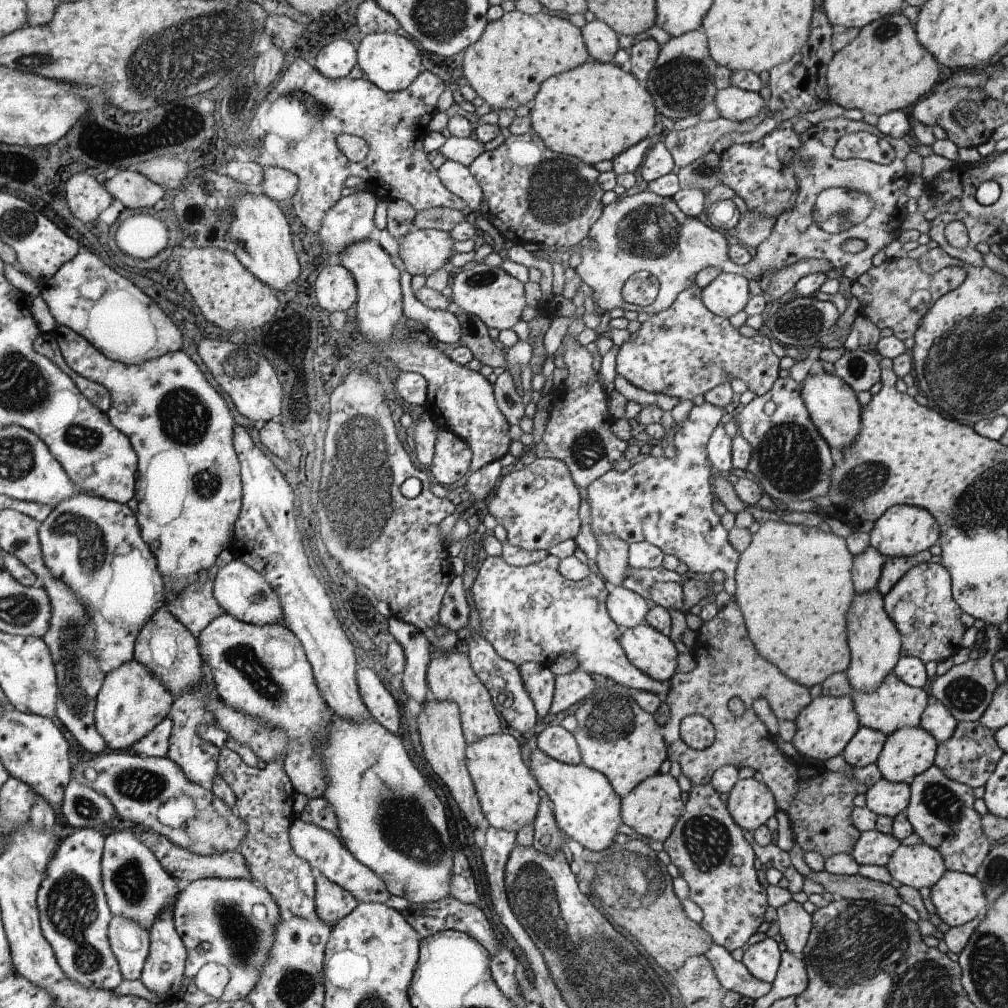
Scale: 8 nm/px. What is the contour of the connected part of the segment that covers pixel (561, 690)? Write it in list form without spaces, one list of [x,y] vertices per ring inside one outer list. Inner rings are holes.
[[[582,668],[555,676],[555,691],[551,702],[550,713],[564,712],[576,702],[594,694],[594,680],[589,672]]]

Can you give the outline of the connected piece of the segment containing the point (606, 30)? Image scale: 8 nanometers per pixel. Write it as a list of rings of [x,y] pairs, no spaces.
[[[598,19],[587,22],[581,30],[592,60],[612,63],[614,54],[620,49],[617,31]]]

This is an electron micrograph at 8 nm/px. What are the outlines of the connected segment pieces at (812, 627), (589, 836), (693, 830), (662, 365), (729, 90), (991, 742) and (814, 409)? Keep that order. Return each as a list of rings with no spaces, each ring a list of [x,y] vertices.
[[[781,519],[777,521],[766,521],[760,525],[760,528],[753,534],[750,546],[740,554],[740,562],[737,565],[735,594],[733,599],[737,602],[741,613],[745,618],[745,625],[750,640],[756,647],[756,650],[768,662],[776,665],[782,674],[785,674],[790,680],[800,683],[805,687],[812,687],[814,684],[822,684],[831,674],[845,672],[851,661],[851,652],[847,641],[847,622],[846,610],[850,608],[850,602],[853,601],[855,588],[852,580],[853,554],[848,550],[847,542],[844,537],[840,537],[832,531],[824,532],[818,527],[810,527],[801,524],[787,524]]]
[[[540,749],[531,752],[530,770],[541,790],[550,797],[557,826],[570,839],[576,840],[583,848],[589,848],[592,852],[604,850],[614,844],[612,840],[624,820],[620,820],[620,798],[605,774],[592,770],[582,762],[577,765],[561,763]]]
[[[710,782],[706,785],[692,785],[688,792],[688,801],[682,818],[674,825],[673,833],[663,842],[664,849],[671,863],[679,870],[679,876],[684,878],[690,889],[690,900],[698,904],[704,917],[701,925],[709,931],[713,942],[722,945],[730,952],[742,948],[750,936],[764,922],[764,914],[768,908],[768,900],[762,884],[758,882],[758,874],[754,870],[754,852],[752,845],[744,838],[744,832],[734,822],[730,810],[722,804],[716,788]]]
[[[694,284],[683,290],[672,306],[655,314],[642,323],[640,330],[620,347],[616,357],[617,374],[634,384],[636,388],[676,396],[680,401],[691,400],[698,394],[706,394],[715,386],[730,383],[733,378],[742,379],[747,389],[757,395],[768,393],[777,378],[782,378],[782,358],[774,354],[774,338],[767,336],[744,337],[729,319],[714,314],[702,300],[702,288]]]
[[[732,85],[718,90],[714,102],[720,118],[734,122],[756,116],[766,105],[758,93],[745,91]]]
[[[962,721],[958,723],[954,734],[951,734],[946,742],[937,745],[935,765],[948,778],[974,789],[985,786],[1004,753],[996,742],[995,731],[986,728],[980,721]]]
[[[830,373],[807,377],[802,383],[802,396],[812,422],[817,426],[822,438],[826,440],[833,453],[837,455],[849,449],[861,429],[862,406],[858,403],[857,393],[838,375]]]

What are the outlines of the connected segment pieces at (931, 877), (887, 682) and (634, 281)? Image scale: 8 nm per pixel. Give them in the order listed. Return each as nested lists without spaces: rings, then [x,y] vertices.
[[[924,843],[900,845],[892,853],[886,868],[903,885],[913,886],[918,890],[924,886],[934,886],[947,871],[943,856],[934,847]]]
[[[892,672],[884,678],[876,690],[869,693],[853,690],[850,698],[853,700],[854,710],[857,712],[861,726],[879,730],[888,736],[896,729],[920,727],[929,695],[927,688],[910,686]]]
[[[638,271],[629,276],[622,287],[622,298],[640,310],[650,306],[658,296],[661,285],[658,277],[648,271]]]

